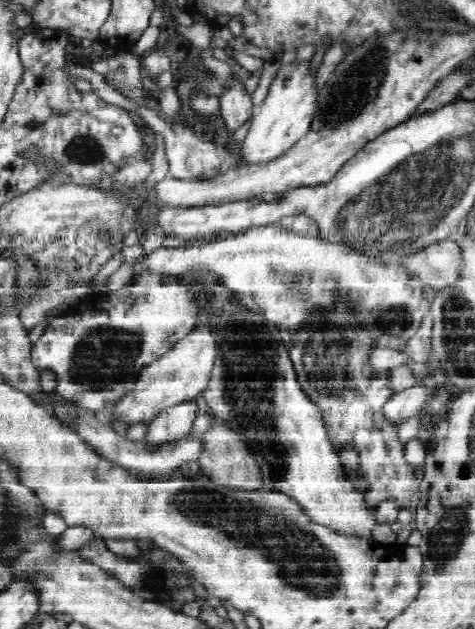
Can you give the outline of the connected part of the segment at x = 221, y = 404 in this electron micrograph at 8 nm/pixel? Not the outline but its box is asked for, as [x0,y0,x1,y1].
[178,270,378,537]

